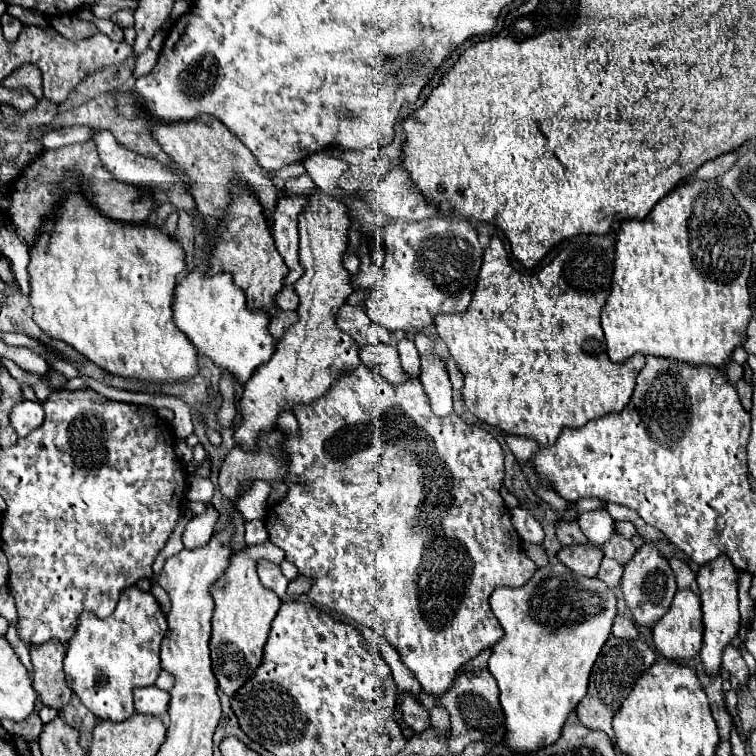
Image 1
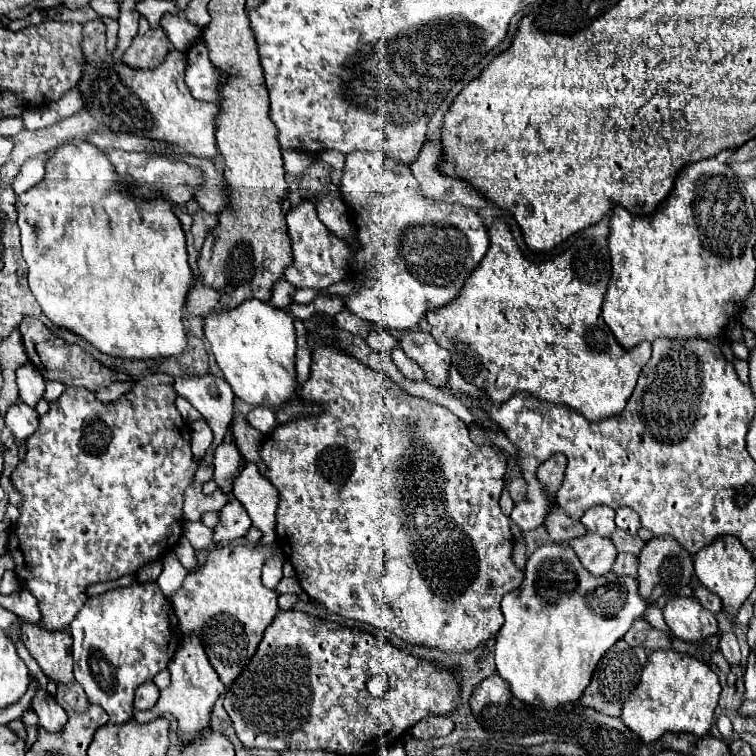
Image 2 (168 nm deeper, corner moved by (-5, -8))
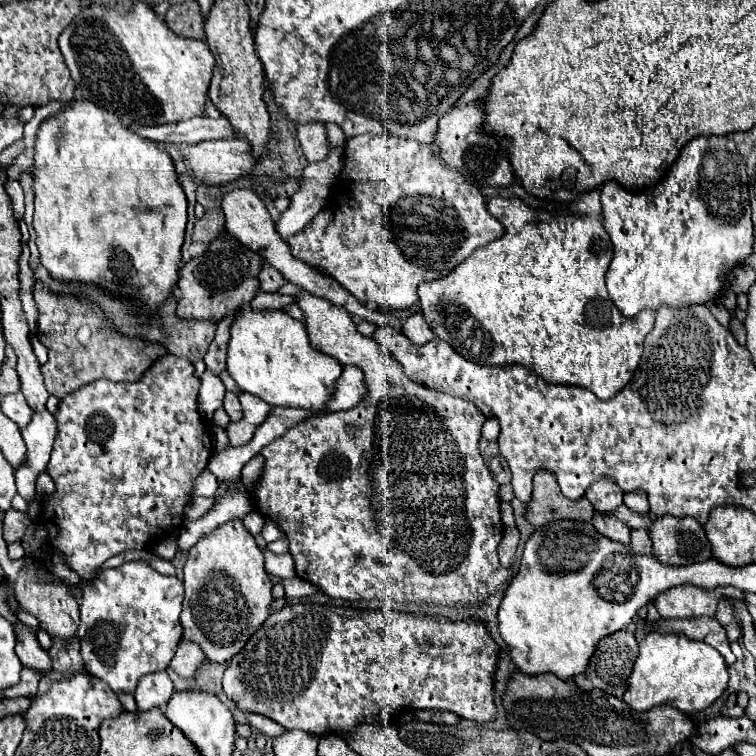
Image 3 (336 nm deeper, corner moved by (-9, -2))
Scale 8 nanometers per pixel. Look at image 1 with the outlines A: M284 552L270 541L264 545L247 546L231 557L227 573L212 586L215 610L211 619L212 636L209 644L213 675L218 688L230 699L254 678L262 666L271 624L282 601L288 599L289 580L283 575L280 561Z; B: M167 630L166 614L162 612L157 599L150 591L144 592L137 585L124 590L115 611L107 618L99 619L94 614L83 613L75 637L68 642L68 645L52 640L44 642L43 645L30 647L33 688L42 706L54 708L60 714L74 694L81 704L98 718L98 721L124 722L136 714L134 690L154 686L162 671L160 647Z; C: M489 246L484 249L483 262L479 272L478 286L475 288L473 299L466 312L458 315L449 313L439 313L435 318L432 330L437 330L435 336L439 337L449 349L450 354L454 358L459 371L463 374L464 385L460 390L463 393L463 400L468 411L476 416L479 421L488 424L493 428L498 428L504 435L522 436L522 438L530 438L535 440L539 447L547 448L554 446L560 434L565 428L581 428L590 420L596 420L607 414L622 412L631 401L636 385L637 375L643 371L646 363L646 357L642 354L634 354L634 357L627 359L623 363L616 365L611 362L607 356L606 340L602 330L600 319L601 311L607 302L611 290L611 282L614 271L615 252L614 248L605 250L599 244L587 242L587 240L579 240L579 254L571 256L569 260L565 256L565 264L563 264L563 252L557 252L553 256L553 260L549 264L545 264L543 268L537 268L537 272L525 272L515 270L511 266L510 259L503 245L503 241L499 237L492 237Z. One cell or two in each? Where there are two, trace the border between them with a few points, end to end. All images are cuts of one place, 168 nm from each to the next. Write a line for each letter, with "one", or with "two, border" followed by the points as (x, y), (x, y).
A: two, border (279, 562), (260, 558), (255, 563), (255, 571), (259, 580), (282, 600)
B: two, border (66, 645), (65, 655), (62, 658), (62, 670), (66, 685), (73, 693)
C: one

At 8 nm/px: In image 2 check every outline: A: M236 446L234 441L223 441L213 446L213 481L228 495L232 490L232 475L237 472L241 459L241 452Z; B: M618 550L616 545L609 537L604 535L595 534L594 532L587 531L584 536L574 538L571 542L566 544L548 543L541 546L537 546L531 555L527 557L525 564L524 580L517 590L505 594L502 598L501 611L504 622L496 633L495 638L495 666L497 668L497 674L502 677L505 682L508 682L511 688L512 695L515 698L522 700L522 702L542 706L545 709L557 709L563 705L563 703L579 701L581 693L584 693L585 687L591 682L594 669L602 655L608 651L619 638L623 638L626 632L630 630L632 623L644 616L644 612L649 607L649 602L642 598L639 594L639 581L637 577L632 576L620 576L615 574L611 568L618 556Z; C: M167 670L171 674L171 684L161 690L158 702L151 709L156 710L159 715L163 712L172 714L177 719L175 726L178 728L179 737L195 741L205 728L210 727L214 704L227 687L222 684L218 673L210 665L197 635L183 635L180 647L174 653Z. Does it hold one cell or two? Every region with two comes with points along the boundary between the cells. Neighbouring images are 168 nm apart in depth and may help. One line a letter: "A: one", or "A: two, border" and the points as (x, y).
A: one
B: two, border (569, 543), (579, 561), (590, 572), (595, 575), (603, 575), (610, 569)
C: one

